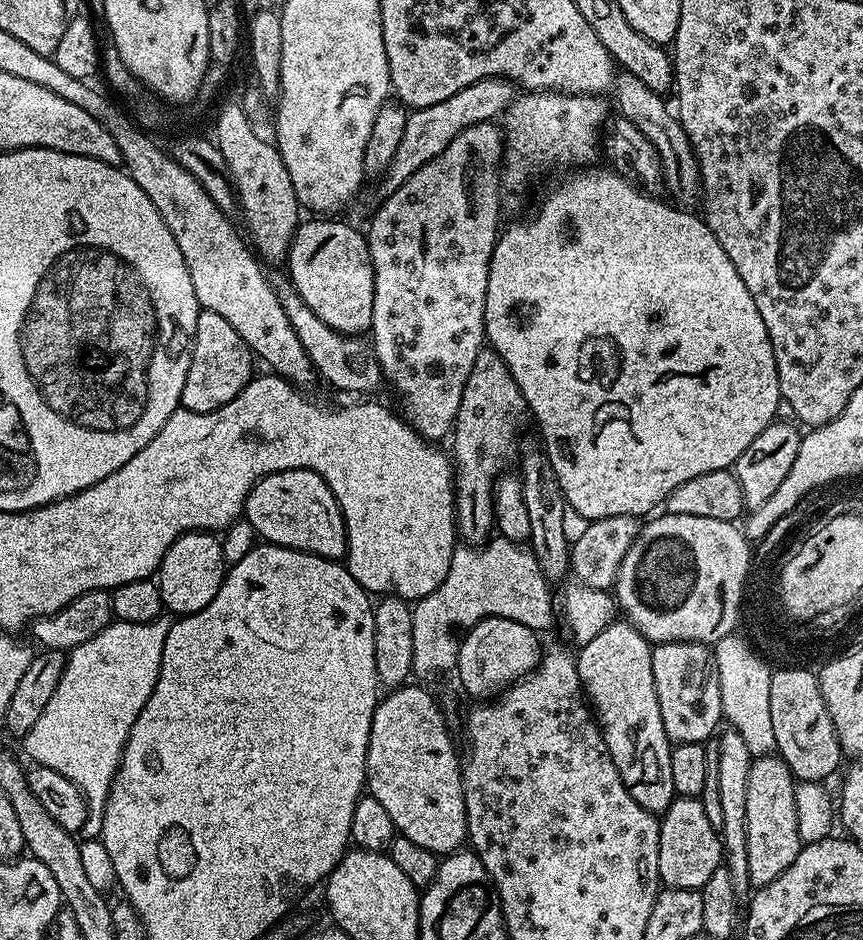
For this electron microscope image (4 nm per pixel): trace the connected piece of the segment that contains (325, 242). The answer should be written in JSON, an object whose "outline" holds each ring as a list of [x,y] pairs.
{"outline":[[[336,218],[308,219],[297,227],[288,247],[287,279],[302,302],[306,302],[326,326],[349,334],[367,333],[372,326],[374,270],[365,233],[340,220],[332,220]]]}

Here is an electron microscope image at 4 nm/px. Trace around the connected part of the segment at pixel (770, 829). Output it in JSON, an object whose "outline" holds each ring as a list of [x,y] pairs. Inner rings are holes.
{"outline":[[[779,755],[757,756],[746,784],[746,853],[749,882],[753,889],[765,888],[798,858],[802,847],[798,830],[796,785],[792,772]]]}

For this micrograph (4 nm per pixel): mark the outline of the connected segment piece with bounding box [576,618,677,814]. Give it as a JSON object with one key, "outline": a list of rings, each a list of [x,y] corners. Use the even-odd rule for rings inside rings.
{"outline":[[[616,618],[598,634],[598,638],[590,638],[579,649],[576,656],[576,669],[584,685],[584,694],[595,719],[604,733],[604,741],[610,750],[610,758],[614,758],[614,766],[634,802],[653,814],[662,814],[676,799],[674,777],[670,767],[673,741],[666,734],[666,726],[662,726],[662,710],[658,706],[658,690],[654,686],[654,670],[652,669],[653,645],[627,619]]]}

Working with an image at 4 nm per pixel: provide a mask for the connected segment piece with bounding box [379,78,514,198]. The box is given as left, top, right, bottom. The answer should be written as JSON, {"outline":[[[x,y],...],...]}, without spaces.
{"outline":[[[493,78],[479,80],[458,90],[458,94],[446,98],[446,102],[434,102],[434,106],[409,111],[402,142],[398,142],[398,150],[394,150],[394,158],[379,181],[381,197],[394,194],[394,190],[398,190],[411,176],[418,174],[418,170],[422,170],[426,162],[442,154],[442,150],[446,150],[446,146],[450,146],[450,142],[454,142],[456,135],[464,128],[495,121],[513,99],[513,85],[503,78]]]}

